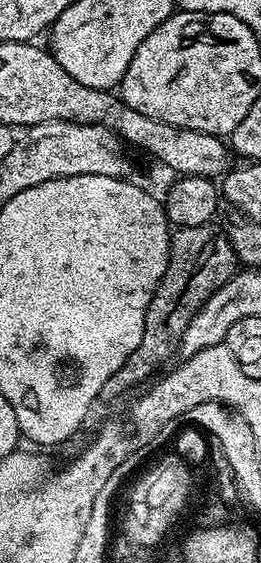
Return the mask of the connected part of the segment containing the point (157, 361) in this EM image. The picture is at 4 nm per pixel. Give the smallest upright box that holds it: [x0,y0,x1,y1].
[99,224,237,401]

